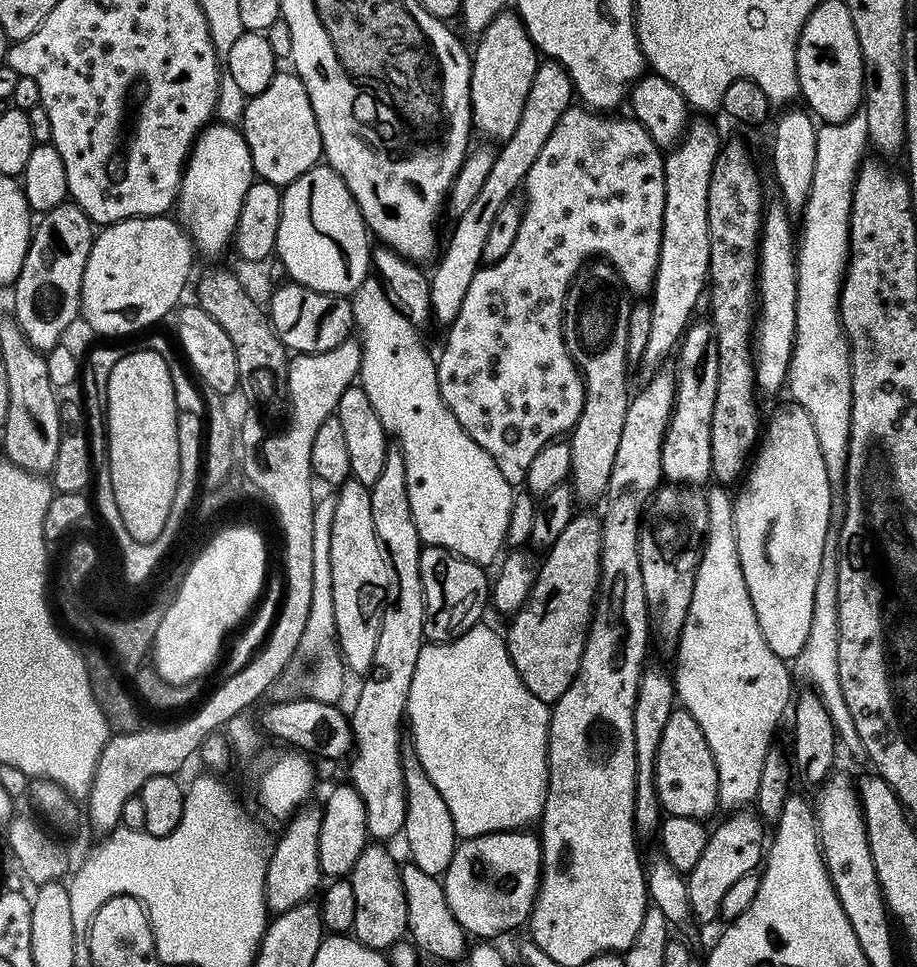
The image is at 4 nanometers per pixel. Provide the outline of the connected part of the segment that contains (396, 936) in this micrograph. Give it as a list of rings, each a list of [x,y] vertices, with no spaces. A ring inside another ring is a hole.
[[[378,842],[369,844],[358,856],[350,873],[356,898],[351,931],[365,946],[377,950],[388,950],[392,945],[403,941],[408,931],[407,902],[401,882],[401,867],[385,848],[385,845]]]

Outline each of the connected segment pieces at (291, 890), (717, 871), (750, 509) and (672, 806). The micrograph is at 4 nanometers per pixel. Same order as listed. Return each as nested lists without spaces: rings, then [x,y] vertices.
[[[301,807],[292,813],[280,841],[273,843],[268,857],[268,869],[264,879],[264,893],[269,913],[279,914],[299,904],[309,903],[322,881],[318,866],[318,838],[322,830],[323,811],[319,807]]]
[[[736,810],[727,816],[730,817],[716,829],[711,829],[706,850],[702,850],[702,858],[698,858],[698,866],[686,876],[693,915],[702,922],[713,921],[719,915],[726,890],[743,875],[755,873],[766,856],[765,821],[752,810]]]
[[[788,402],[773,414],[769,424],[767,421],[766,435],[743,484],[744,489],[732,505],[732,517],[746,590],[750,590],[762,638],[766,638],[774,654],[792,662],[808,637],[814,586],[826,534],[833,527],[834,485],[828,477],[826,462],[822,462],[822,446],[818,446],[814,422],[810,422],[810,414],[801,404]]]
[[[683,710],[673,711],[666,722],[662,742],[658,746],[656,759],[656,789],[661,809],[669,816],[692,816],[703,821],[712,811],[717,811],[718,770],[714,754],[694,718]]]

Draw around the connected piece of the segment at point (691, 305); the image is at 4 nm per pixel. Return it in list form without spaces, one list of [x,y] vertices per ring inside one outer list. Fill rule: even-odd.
[[[698,118],[693,119],[688,127],[684,129],[684,136],[675,148],[671,149],[664,157],[664,189],[666,190],[666,202],[664,203],[664,213],[662,214],[662,246],[660,247],[660,261],[658,262],[658,270],[656,271],[656,282],[652,286],[650,293],[650,303],[652,306],[653,325],[650,326],[650,338],[646,345],[644,354],[643,367],[648,367],[648,370],[656,370],[661,367],[660,364],[668,356],[668,351],[675,349],[679,345],[690,321],[693,319],[692,311],[696,308],[696,303],[700,300],[700,295],[705,295],[706,285],[708,283],[708,263],[710,262],[710,238],[708,237],[708,199],[710,198],[710,174],[714,170],[714,162],[718,158],[722,147],[722,139],[716,133],[716,128],[711,124],[711,119]]]

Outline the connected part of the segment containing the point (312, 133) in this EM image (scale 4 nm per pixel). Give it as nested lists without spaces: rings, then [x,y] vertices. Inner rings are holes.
[[[277,71],[270,86],[247,101],[242,131],[250,150],[253,173],[266,182],[290,185],[306,174],[306,170],[321,163],[324,147],[318,134],[318,122],[306,94],[306,86],[302,86],[295,71]]]

